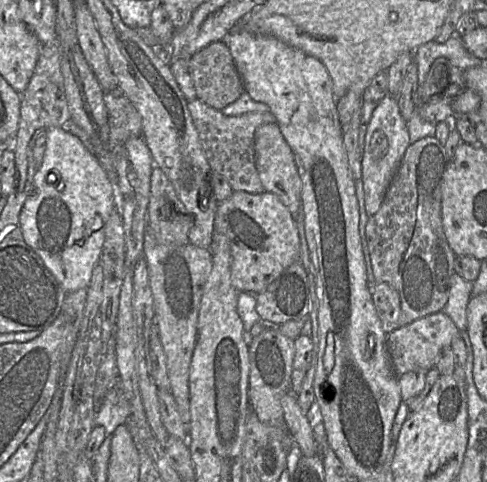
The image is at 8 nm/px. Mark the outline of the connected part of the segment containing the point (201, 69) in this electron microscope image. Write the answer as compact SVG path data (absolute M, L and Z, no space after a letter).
M225 41L213 42L189 58L191 76L197 99L216 110L235 102L244 91L242 79L235 67Z

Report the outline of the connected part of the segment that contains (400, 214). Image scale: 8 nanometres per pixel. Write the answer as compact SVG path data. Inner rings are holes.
M435 136L409 144L380 208L366 222L375 282L389 284L400 296L399 326L443 311L449 297L457 257L446 240L441 217L441 183L449 160Z

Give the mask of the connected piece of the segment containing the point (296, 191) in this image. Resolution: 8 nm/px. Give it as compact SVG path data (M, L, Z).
M277 123L261 125L255 131L255 162L264 191L278 196L293 216L301 213L302 183L294 160L294 154Z

